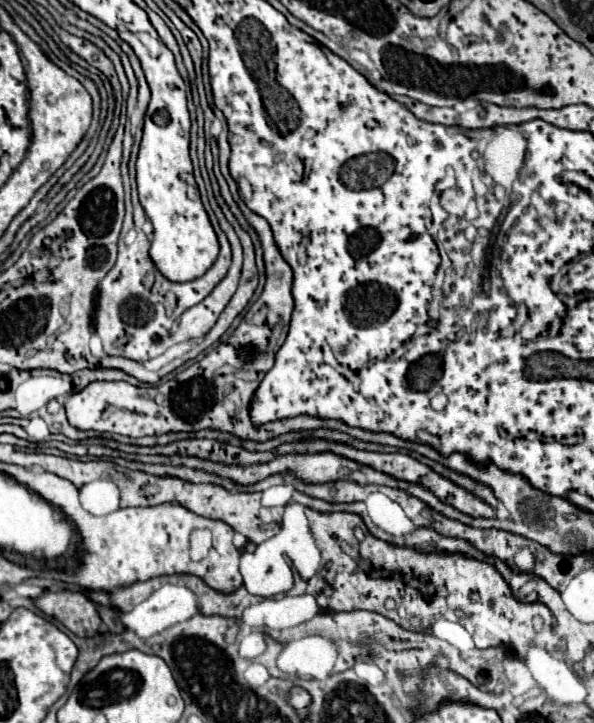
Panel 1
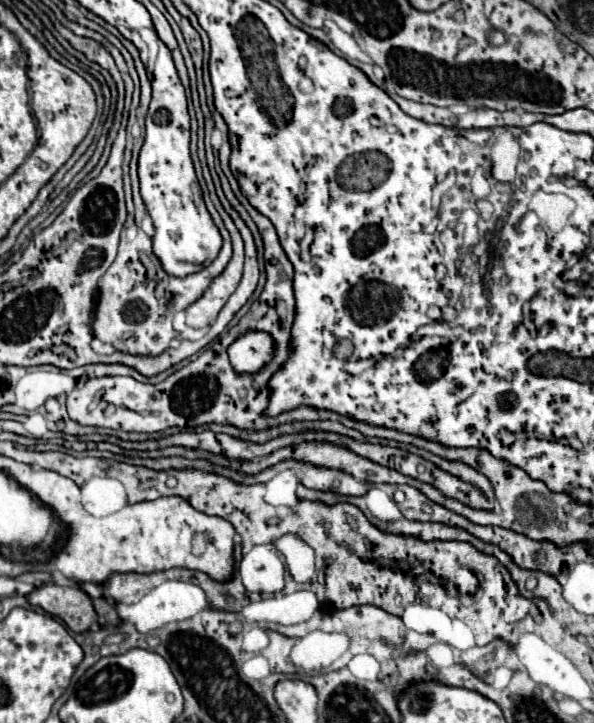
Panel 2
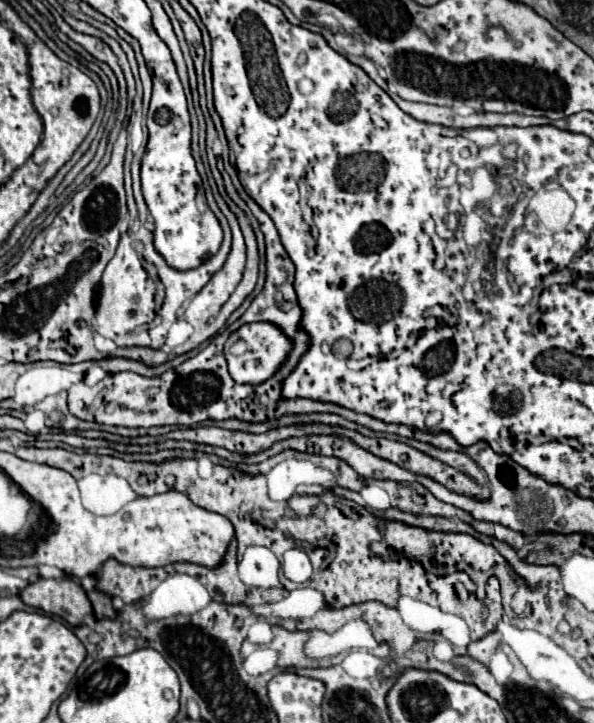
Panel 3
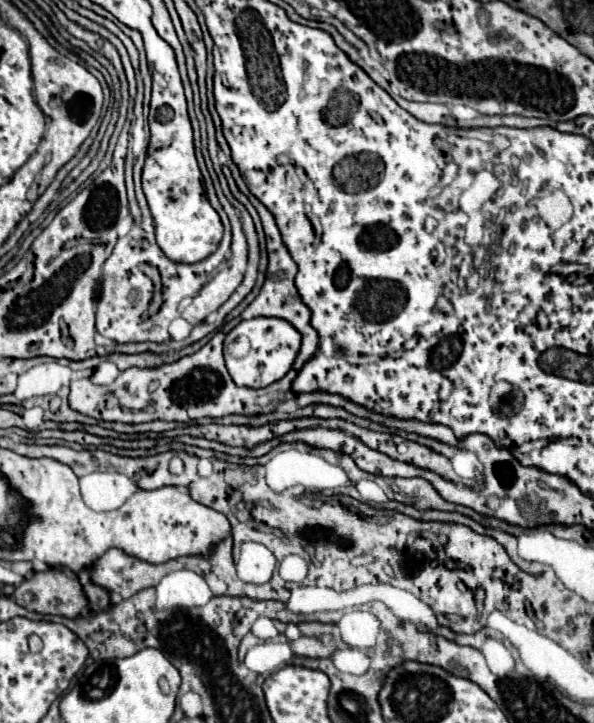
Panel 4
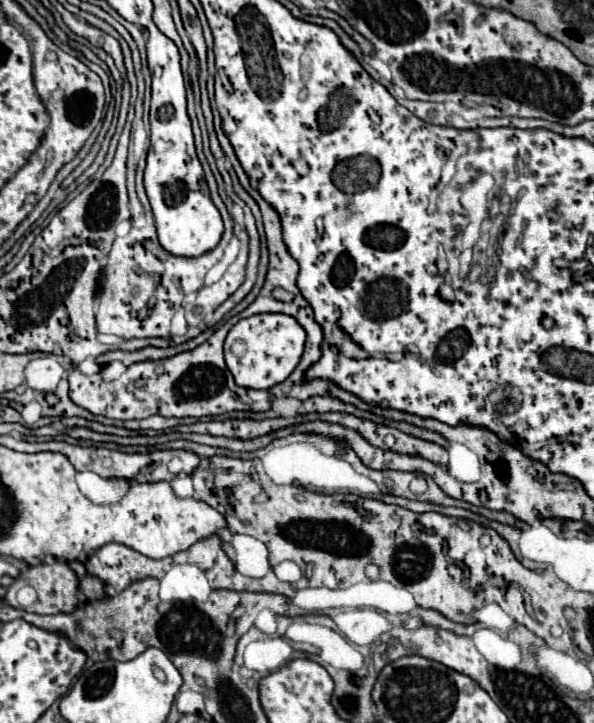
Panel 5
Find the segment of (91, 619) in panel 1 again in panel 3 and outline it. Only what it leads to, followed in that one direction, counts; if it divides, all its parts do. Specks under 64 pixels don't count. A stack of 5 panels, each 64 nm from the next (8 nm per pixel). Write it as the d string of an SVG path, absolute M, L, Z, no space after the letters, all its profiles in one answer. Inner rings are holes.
M38 578L36 582L28 584L18 596L26 606L38 608L46 614L62 616L70 626L78 626L88 614L92 614L92 604L84 588L72 580L74 578Z

